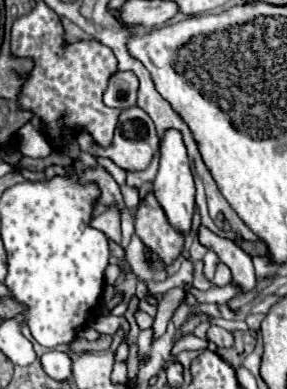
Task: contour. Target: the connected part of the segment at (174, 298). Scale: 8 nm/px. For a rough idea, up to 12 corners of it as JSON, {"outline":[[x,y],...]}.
{"outline":[[171,288],[163,294],[153,322],[159,338],[173,312],[185,302],[185,290]]}

